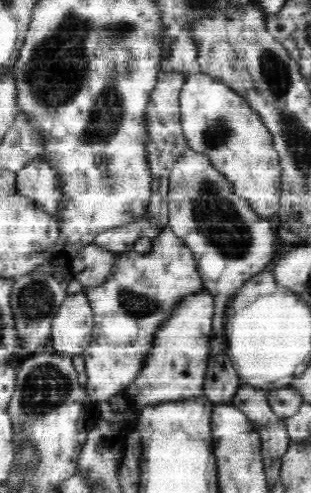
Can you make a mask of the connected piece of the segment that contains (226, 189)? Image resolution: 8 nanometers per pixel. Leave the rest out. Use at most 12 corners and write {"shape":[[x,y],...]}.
{"shape":[[207,156],[174,163],[169,228],[195,255],[214,301],[203,394],[230,403],[230,299],[276,255]]}

